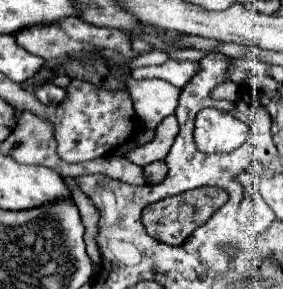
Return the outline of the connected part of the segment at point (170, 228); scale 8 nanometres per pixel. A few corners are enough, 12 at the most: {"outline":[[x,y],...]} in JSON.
{"outline":[[222,188],[168,196],[142,210],[152,238],[178,246],[228,200]]}

